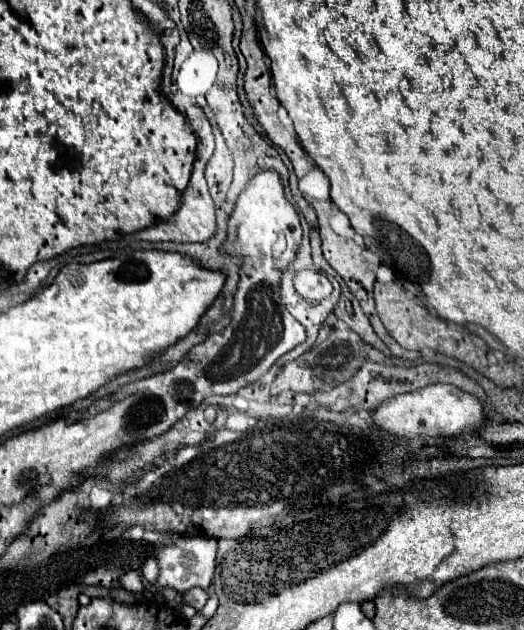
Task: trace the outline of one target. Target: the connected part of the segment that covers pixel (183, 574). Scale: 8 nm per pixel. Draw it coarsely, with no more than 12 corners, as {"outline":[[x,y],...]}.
{"outline":[[216,539],[156,545],[156,589],[210,589]]}

